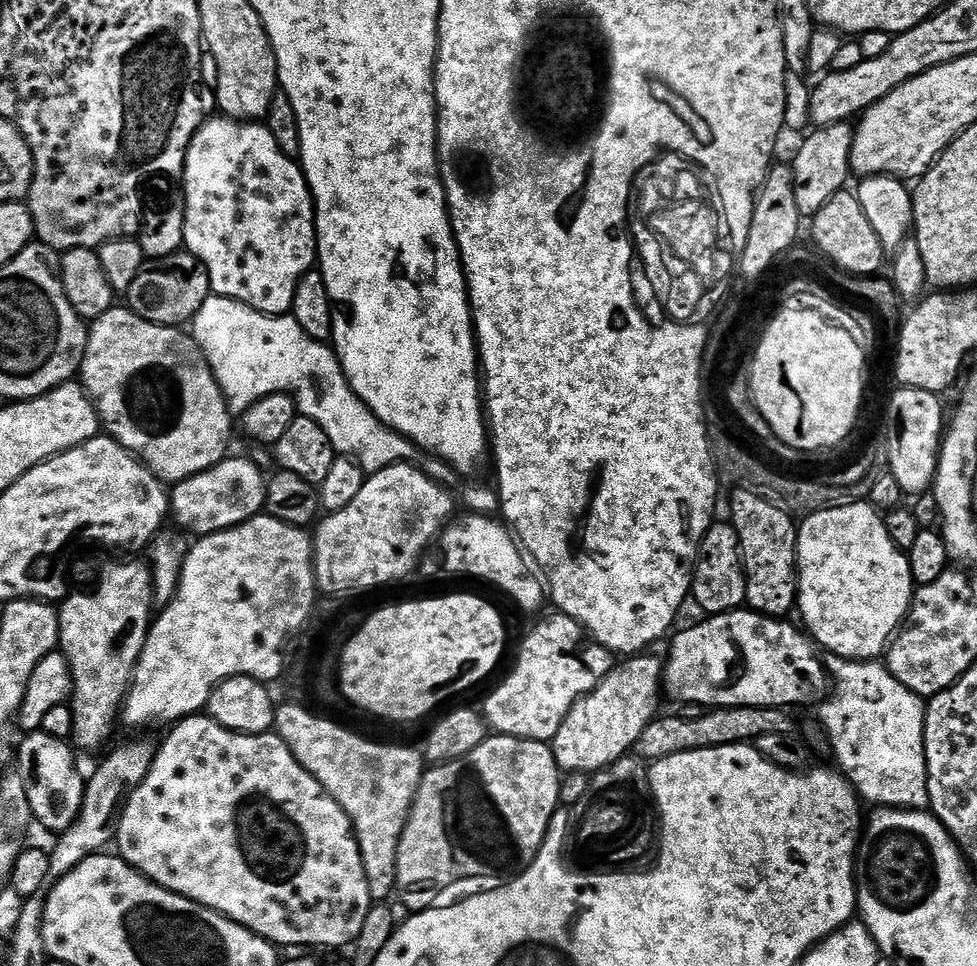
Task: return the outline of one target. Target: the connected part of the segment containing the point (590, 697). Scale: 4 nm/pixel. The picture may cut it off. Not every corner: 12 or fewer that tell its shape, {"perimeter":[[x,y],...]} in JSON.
{"perimeter":[[621,659],[550,742],[597,773],[661,711],[665,661]]}

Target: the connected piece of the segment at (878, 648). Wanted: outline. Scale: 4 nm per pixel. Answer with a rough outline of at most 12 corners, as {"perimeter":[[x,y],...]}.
{"perimeter":[[861,502],[803,517],[798,613],[879,661],[912,611],[905,549]]}

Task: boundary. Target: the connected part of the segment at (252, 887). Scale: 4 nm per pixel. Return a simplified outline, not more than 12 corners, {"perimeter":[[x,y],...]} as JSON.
{"perimeter":[[185,716],[114,841],[281,949],[355,945],[350,818],[275,731]]}

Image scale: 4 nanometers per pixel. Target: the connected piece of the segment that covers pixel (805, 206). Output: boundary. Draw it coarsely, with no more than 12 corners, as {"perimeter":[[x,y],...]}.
{"perimeter":[[853,125],[816,128],[790,161],[801,217],[845,191]]}

